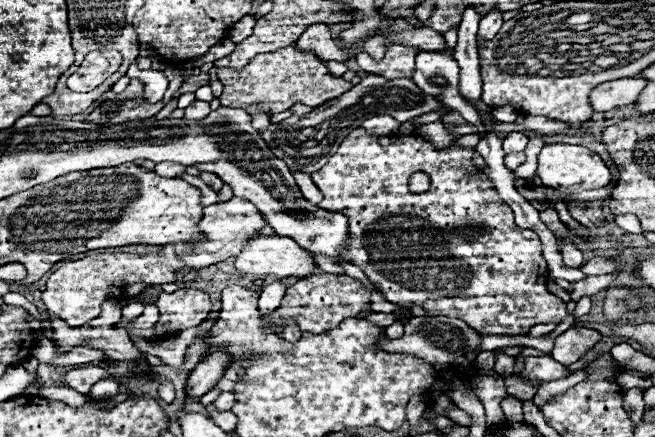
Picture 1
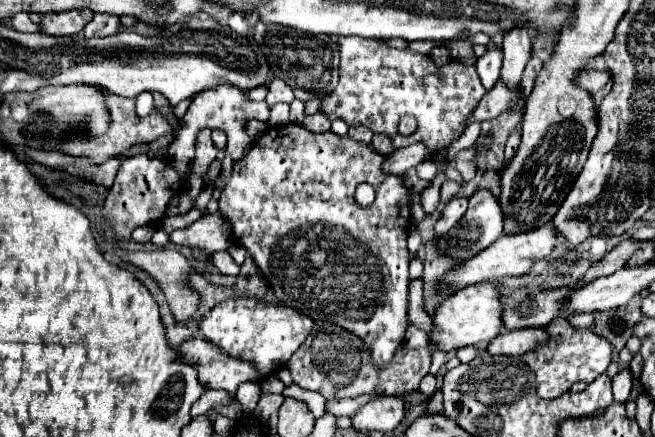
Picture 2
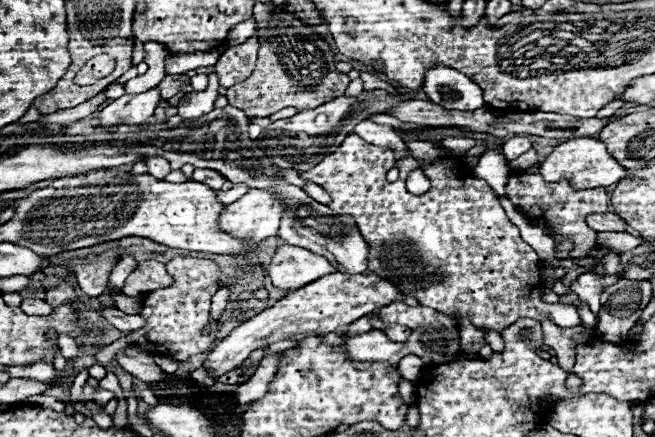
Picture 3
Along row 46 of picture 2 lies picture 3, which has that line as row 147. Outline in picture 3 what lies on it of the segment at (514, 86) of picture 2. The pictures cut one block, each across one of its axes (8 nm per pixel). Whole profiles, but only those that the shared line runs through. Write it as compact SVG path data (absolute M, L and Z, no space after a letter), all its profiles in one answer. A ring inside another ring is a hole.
M514 136L514 138L510 138L508 142L502 144L502 152L504 152L506 160L518 158L520 154L524 154L530 148L532 148L532 142L526 136Z

